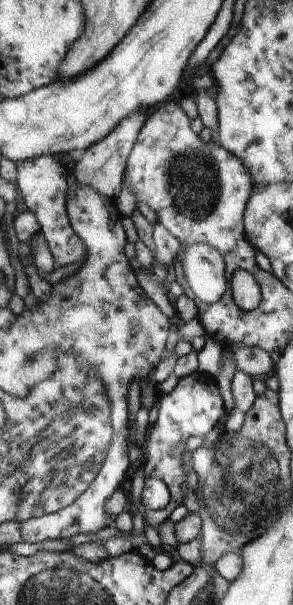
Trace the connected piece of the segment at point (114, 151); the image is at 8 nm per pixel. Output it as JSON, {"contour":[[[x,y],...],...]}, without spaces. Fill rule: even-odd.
{"contour":[[[145,110],[141,113],[135,113],[123,120],[123,124],[119,124],[115,128],[115,132],[107,135],[107,140],[102,140],[101,144],[95,143],[93,147],[87,148],[81,160],[75,166],[74,177],[76,181],[90,186],[96,190],[101,196],[111,198],[117,197],[121,192],[126,173],[126,162],[131,154],[133,145],[135,144],[137,135],[144,125],[149,111]]]}

